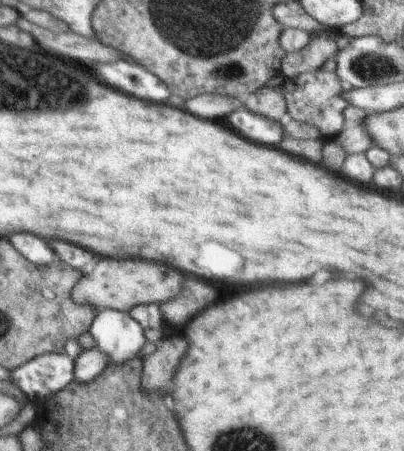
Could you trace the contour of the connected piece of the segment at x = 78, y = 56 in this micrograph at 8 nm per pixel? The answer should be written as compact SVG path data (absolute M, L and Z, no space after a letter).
M20 16L17 24L21 29L28 31L48 52L48 54L58 54L60 58L70 58L76 62L82 62L86 66L96 66L109 62L124 60L122 53L110 45L100 42L92 37L80 36L72 32L54 32L31 23Z

